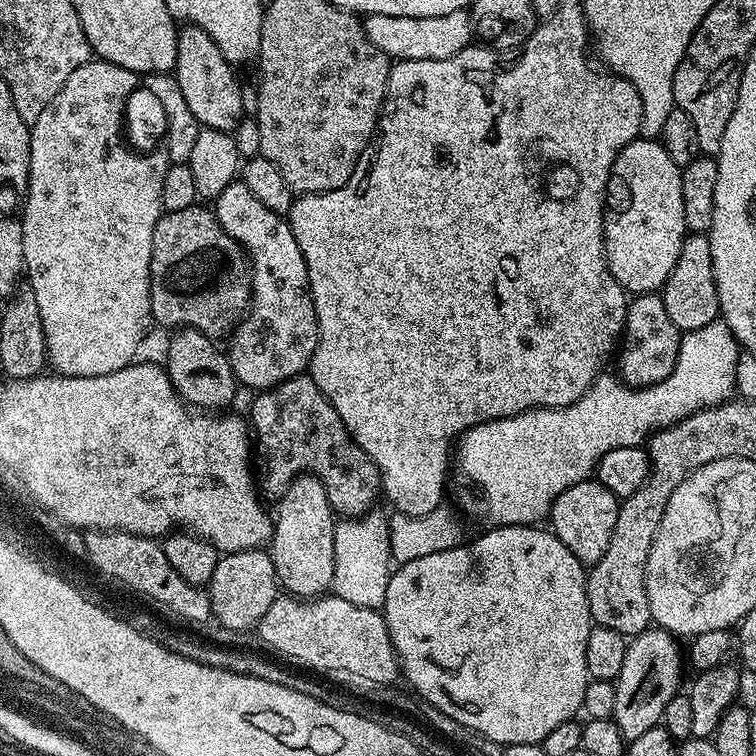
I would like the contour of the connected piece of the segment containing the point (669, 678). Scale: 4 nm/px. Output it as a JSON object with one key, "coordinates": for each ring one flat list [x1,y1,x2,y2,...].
{"coordinates":[[650,626,645,632,628,640,626,658,622,658,622,670,615,678,614,719,625,741,642,738,652,720,658,716,658,702,674,698,680,684,680,675,686,672,686,660,682,655,682,644,665,628]]}

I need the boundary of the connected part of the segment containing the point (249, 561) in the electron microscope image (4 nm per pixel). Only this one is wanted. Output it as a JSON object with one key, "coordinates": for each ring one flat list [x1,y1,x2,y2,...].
{"coordinates":[[264,548,223,553,218,566,214,566,214,578,210,578,206,591,215,623,220,623,228,632,248,632,251,628,253,631,278,595,278,581,271,555]]}

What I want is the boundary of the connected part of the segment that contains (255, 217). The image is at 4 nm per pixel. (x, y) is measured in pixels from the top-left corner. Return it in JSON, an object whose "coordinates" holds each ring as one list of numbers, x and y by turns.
{"coordinates":[[239,182,226,186,222,194,214,201,214,211,222,230,243,246,248,255,248,263,252,266,252,302,244,317,236,325,226,344,226,355,232,364,232,373,237,381,251,390,273,388,290,378,301,375,311,365,312,355,318,342,318,326,312,296,308,293,308,271,302,250,298,250,298,242,294,242,294,234,290,230,285,217,274,214,274,210,266,210,250,190]]}

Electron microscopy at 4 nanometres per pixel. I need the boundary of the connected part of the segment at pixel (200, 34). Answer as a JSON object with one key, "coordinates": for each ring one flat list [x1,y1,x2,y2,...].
{"coordinates":[[181,27,176,41,178,50,174,75,182,90,182,98,186,98,186,106,190,106,194,118,203,127,232,132,246,116,244,100,232,73,235,72,233,65,225,61,218,46,214,46,210,36,200,28]]}

